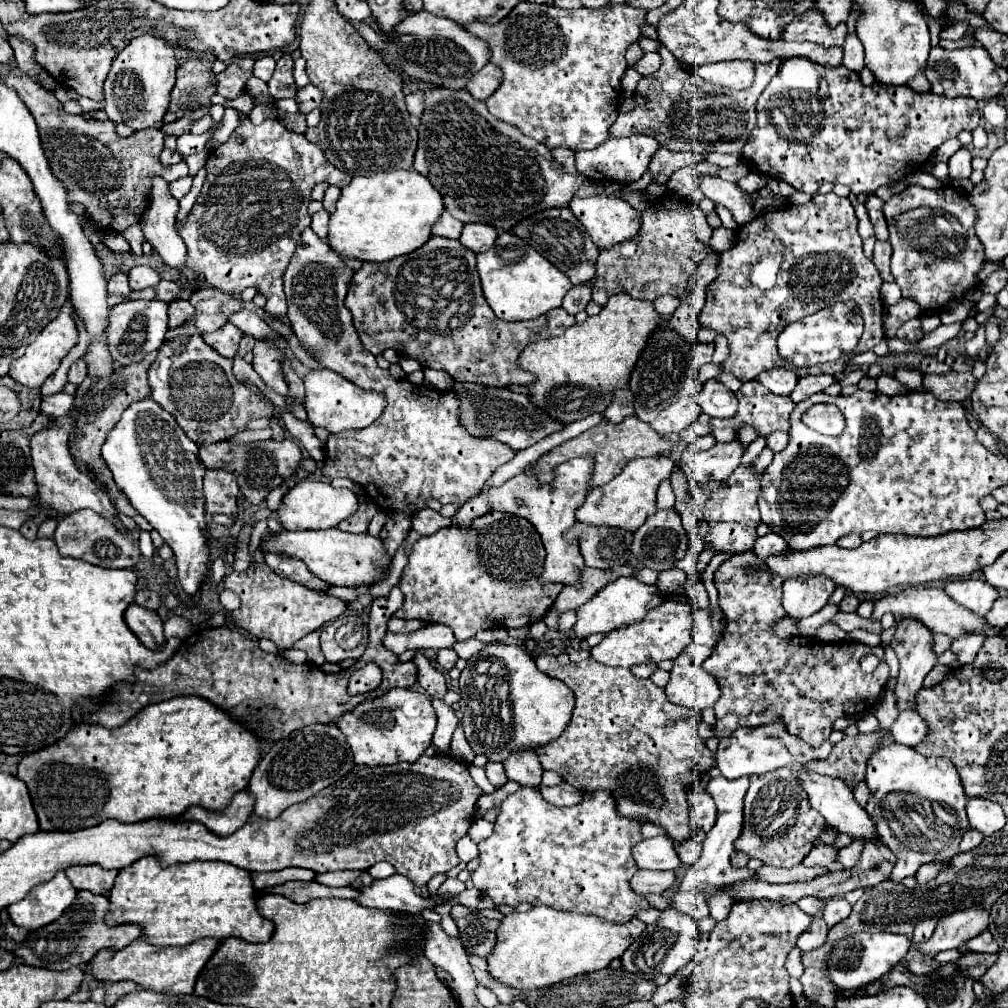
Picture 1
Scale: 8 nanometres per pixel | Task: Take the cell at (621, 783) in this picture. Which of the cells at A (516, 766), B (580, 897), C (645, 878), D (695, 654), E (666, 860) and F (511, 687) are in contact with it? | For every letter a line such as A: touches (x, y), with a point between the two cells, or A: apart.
A: touches (539, 760)
B: touches (614, 803)
C: apart
D: touches (679, 704)
E: touches (670, 838)
F: touches (571, 692)

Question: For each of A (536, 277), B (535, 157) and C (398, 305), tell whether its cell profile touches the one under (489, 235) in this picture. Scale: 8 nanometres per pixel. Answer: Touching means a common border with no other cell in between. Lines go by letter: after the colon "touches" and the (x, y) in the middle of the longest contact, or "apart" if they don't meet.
A: touches (491, 245)
B: touches (485, 224)
C: touches (467, 247)

